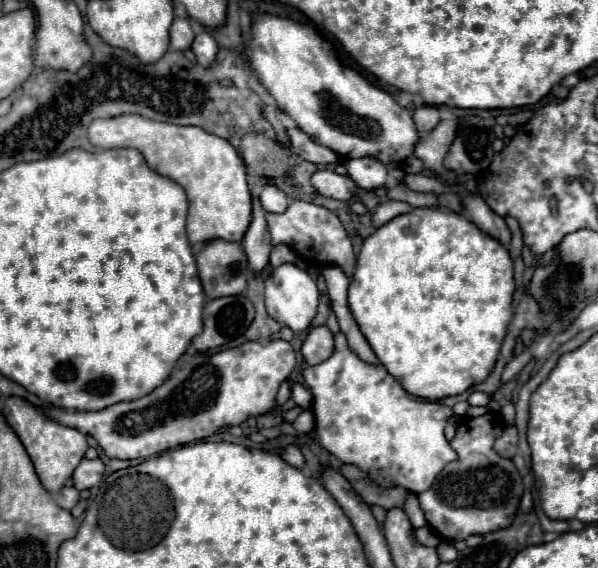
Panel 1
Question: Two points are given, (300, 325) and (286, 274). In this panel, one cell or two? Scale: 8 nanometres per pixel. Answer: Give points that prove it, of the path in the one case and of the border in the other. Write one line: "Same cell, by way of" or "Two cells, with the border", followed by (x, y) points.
Same cell, by way of (298, 323)

